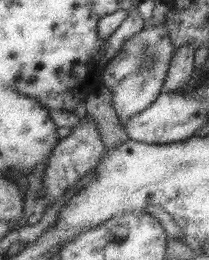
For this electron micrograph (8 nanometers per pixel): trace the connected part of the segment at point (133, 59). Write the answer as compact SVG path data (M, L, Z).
M163 24L142 28L136 35L122 43L117 54L100 73L104 87L111 93L111 105L118 120L127 122L130 116L143 111L155 101L161 91L173 53L175 49Z

